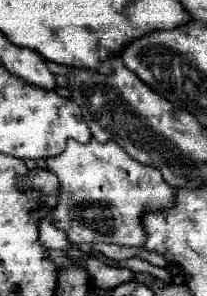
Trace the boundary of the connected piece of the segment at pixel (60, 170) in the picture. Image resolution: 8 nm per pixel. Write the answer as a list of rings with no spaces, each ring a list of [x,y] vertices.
[[[92,139],[86,145],[68,141],[66,149],[60,155],[46,159],[46,167],[60,179],[58,205],[50,213],[52,223],[58,229],[62,229],[66,233],[68,241],[74,245],[116,243],[116,245],[126,245],[126,247],[140,247],[146,243],[142,217],[150,211],[164,211],[174,205],[174,189],[168,183],[164,183],[160,171],[132,159],[122,147],[116,147],[116,143],[112,143],[112,141],[98,143],[96,139]]]

